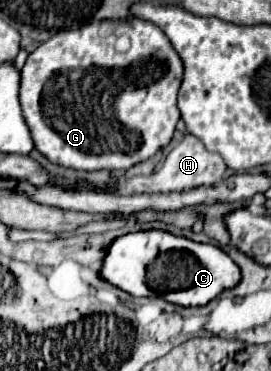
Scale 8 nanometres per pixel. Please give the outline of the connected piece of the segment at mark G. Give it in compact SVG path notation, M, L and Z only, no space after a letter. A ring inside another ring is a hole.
M125 19L125 21L107 21L109 25L93 23L83 25L81 29L61 31L53 35L49 41L39 45L29 57L21 71L21 109L25 123L31 131L35 147L53 163L71 167L71 169L83 169L83 171L99 171L99 169L129 169L151 155L155 155L159 149L163 149L175 131L175 125L179 121L179 109L177 109L177 91L183 81L183 61L173 49L167 35L151 21L145 19ZM127 35L131 41L131 47L127 51L117 51L115 43L117 37ZM145 59L151 59L153 65L141 67L137 81L133 83L127 77L127 67L139 67ZM59 73L69 73L67 83L57 83ZM107 75L107 83L99 81L99 77Z

